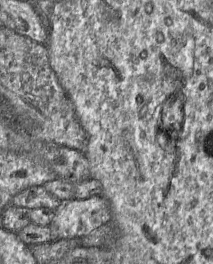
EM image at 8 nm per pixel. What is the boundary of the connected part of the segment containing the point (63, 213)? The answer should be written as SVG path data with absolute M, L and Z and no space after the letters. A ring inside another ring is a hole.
M102 195L61 201L49 225L53 240L81 239L111 222L108 200Z

